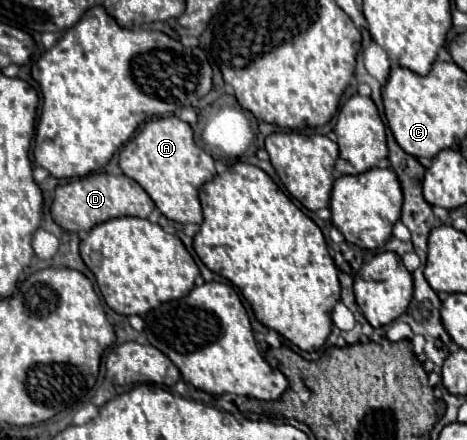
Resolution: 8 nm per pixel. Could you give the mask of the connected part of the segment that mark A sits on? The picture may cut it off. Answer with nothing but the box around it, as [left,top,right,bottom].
[120,116,216,224]

